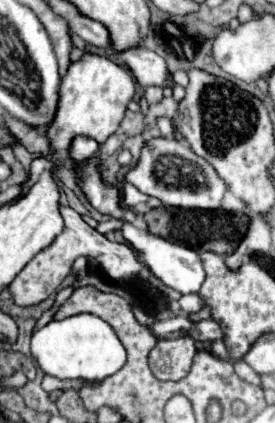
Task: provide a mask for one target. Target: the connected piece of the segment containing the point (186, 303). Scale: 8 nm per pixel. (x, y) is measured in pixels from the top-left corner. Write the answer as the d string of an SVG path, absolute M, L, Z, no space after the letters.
M184 294L184 296L180 296L180 308L186 312L186 314L190 314L190 312L196 312L196 308L200 308L200 296L198 294Z

